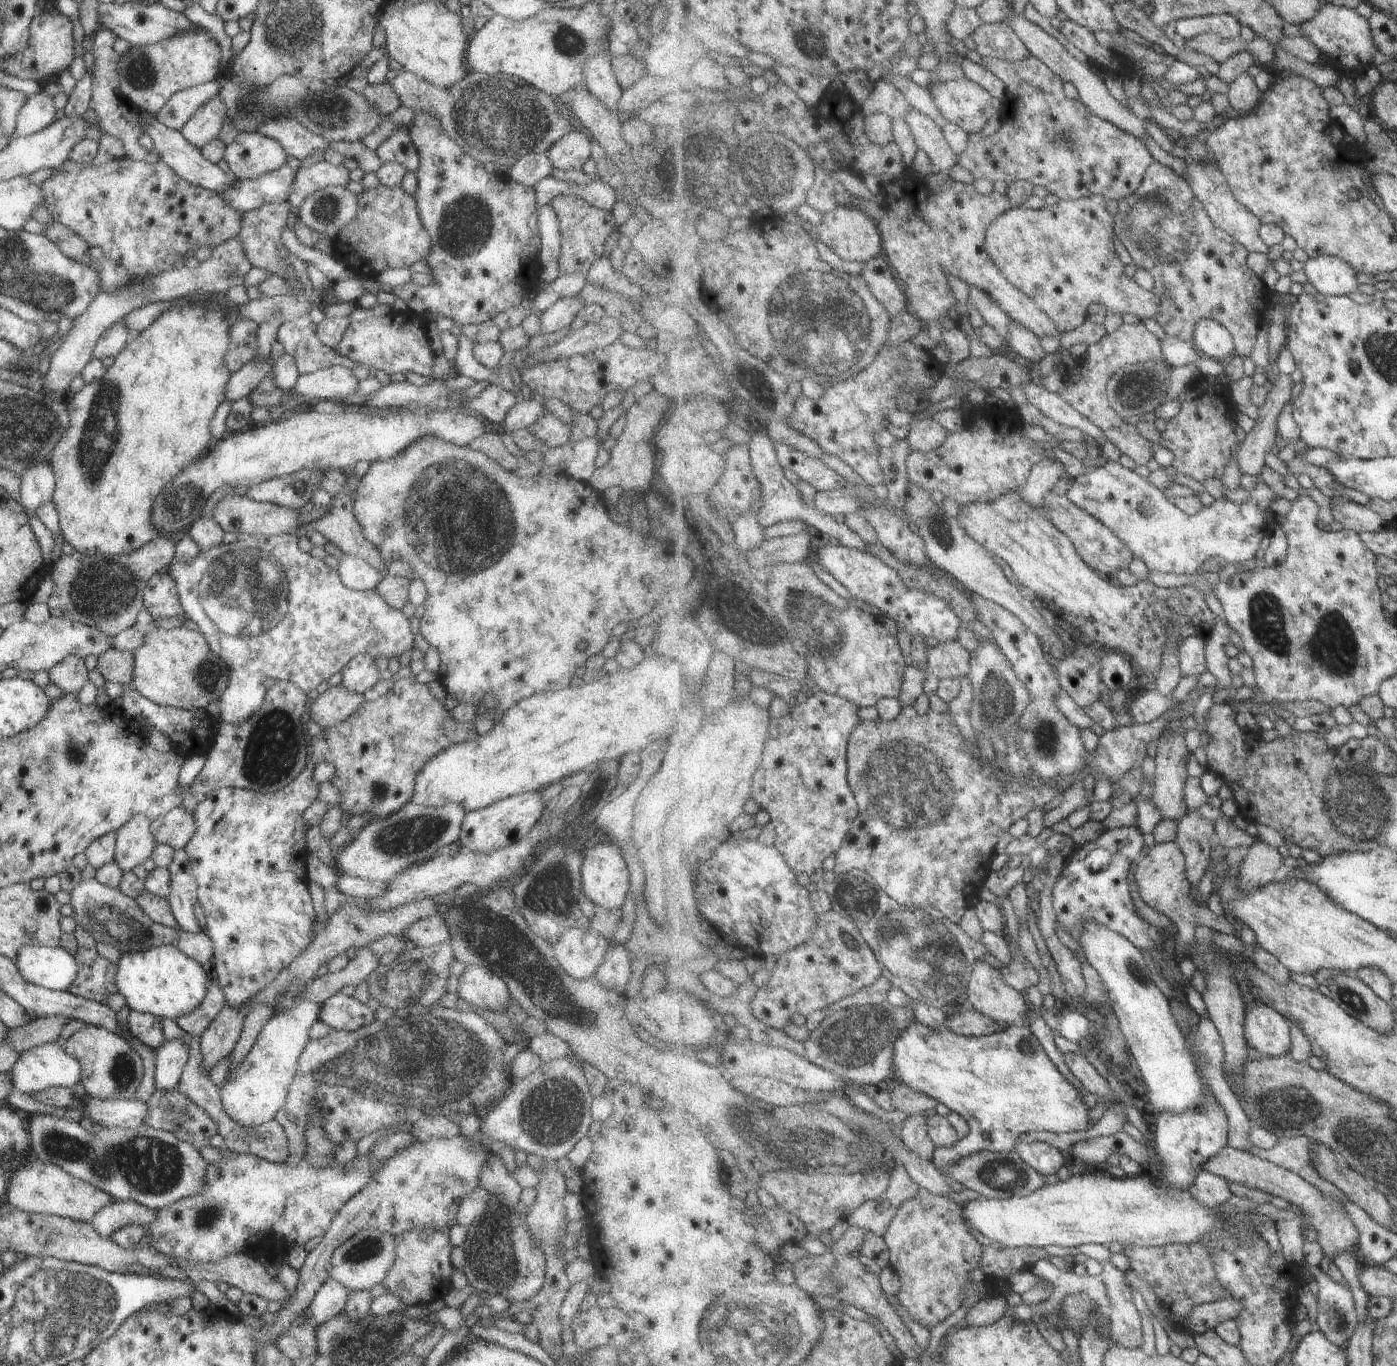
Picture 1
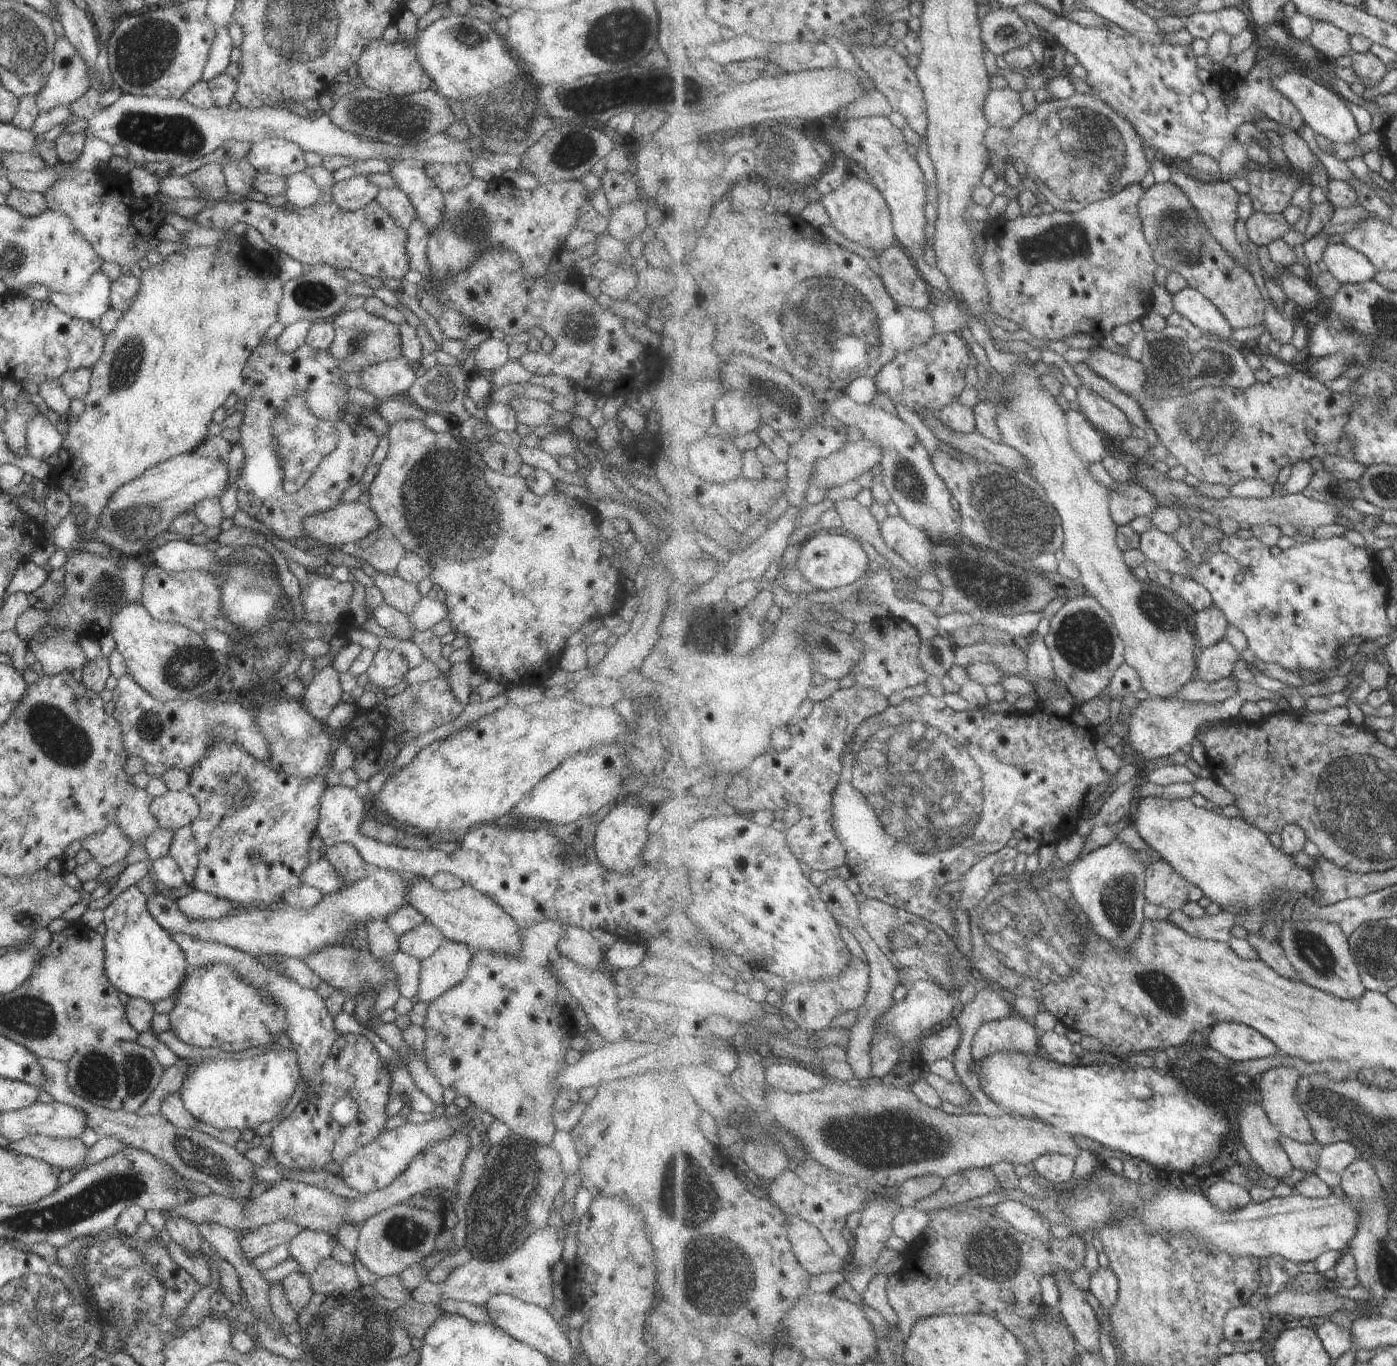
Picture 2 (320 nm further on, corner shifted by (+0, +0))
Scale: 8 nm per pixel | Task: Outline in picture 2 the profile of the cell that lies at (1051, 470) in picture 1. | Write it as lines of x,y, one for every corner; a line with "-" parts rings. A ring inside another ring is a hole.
1072,409
1068,412
1069,427
1076,450
1090,463
1102,463
1110,453
1102,433
1092,426
1092,421
1082,410

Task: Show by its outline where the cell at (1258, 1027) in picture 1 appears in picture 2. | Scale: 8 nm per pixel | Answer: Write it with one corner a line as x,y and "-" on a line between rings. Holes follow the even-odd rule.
1219,1022
1214,1025
1209,1034
1209,1044
1233,1061
1260,1060
1282,1054
1273,1039
1242,1023

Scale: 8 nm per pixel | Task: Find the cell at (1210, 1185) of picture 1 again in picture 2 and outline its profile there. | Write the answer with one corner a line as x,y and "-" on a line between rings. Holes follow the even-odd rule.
1224,1179
1212,1186
1206,1195
1215,1207
1225,1213
1233,1213
1253,1204
1249,1189

